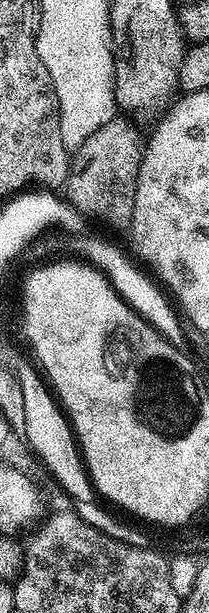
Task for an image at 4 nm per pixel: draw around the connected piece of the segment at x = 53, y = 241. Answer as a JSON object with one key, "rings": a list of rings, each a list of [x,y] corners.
{"rings":[[[44,235],[36,238],[29,246],[29,256],[35,260],[35,263],[47,263],[52,259],[62,258],[64,255],[70,255],[75,259],[82,259],[86,264],[96,268],[108,281],[112,287],[116,289],[119,296],[135,310],[139,316],[144,317],[149,324],[155,328],[162,337],[174,343],[174,345],[182,346],[183,329],[179,326],[181,317],[173,308],[172,302],[169,300],[168,294],[134,260],[130,261],[121,250],[115,245],[110,245],[107,241],[102,241],[99,237],[82,236],[66,236],[66,235]]]}

